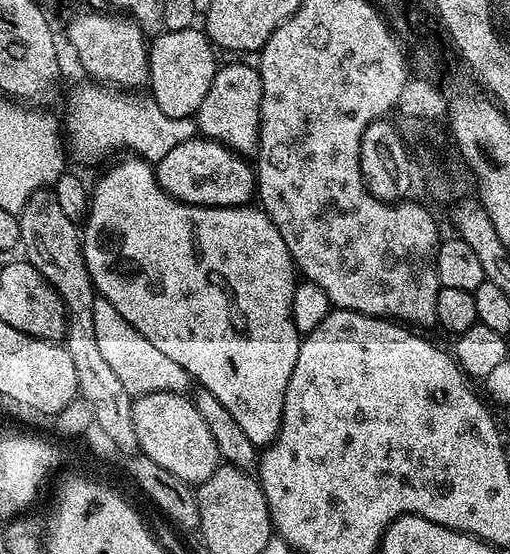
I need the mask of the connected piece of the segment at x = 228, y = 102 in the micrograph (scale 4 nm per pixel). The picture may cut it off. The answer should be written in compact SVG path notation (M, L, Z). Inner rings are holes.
M233 62L217 67L214 82L202 106L195 114L195 122L201 137L216 140L239 152L245 158L255 157L260 147L260 99L262 98L262 78L259 67Z

